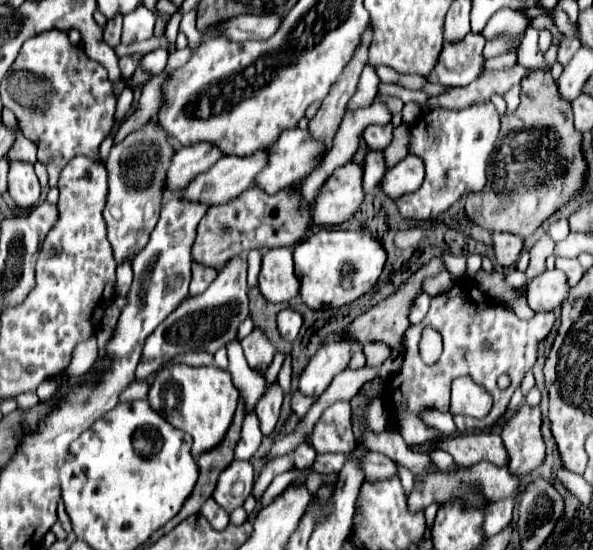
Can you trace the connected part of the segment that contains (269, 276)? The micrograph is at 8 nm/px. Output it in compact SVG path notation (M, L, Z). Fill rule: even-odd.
M290 247L270 249L264 253L258 283L262 295L270 303L286 303L300 293L300 281L294 273Z

